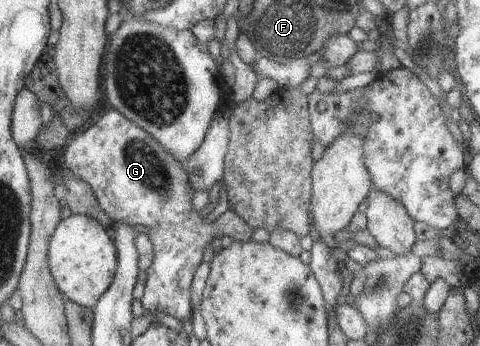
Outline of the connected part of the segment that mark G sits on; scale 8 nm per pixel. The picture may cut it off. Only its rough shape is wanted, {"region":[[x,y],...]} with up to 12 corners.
{"region":[[104,107],[59,160],[153,257],[140,304],[191,318],[216,235],[248,242],[228,207],[190,206],[180,163]]}

